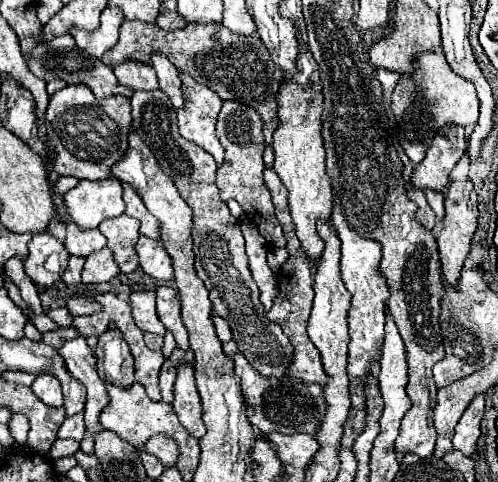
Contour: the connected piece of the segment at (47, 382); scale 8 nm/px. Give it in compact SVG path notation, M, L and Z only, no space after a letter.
M38 375L32 383L32 391L50 407L62 407L62 389L60 381L52 375Z

